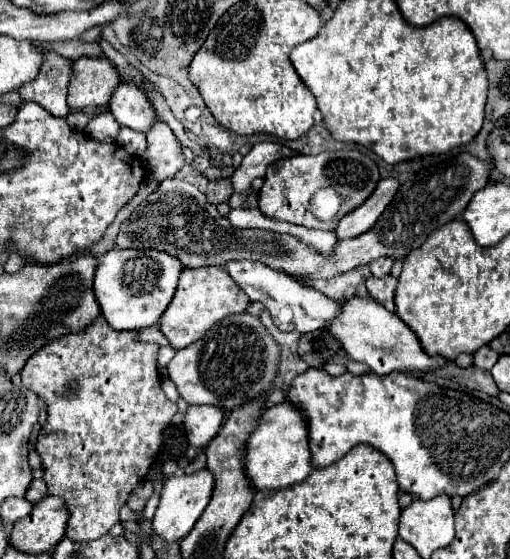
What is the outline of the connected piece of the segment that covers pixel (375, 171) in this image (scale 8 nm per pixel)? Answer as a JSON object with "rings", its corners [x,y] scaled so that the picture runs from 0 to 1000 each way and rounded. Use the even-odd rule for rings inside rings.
{"rings":[[[661,268],[661,272],[633,272],[622,279],[571,279],[571,283],[551,283],[535,293],[524,297],[520,311],[520,329],[508,340],[508,361],[504,372],[539,394],[571,397],[571,401],[590,401],[598,408],[622,408],[622,411],[657,411],[665,394],[692,379],[700,369],[708,369],[739,336],[743,326],[743,301],[739,293],[708,275],[704,268]],[[625,336],[657,336],[661,347],[669,351],[673,365],[661,383],[661,390],[645,397],[622,394],[610,376],[606,376],[606,358]]]}

